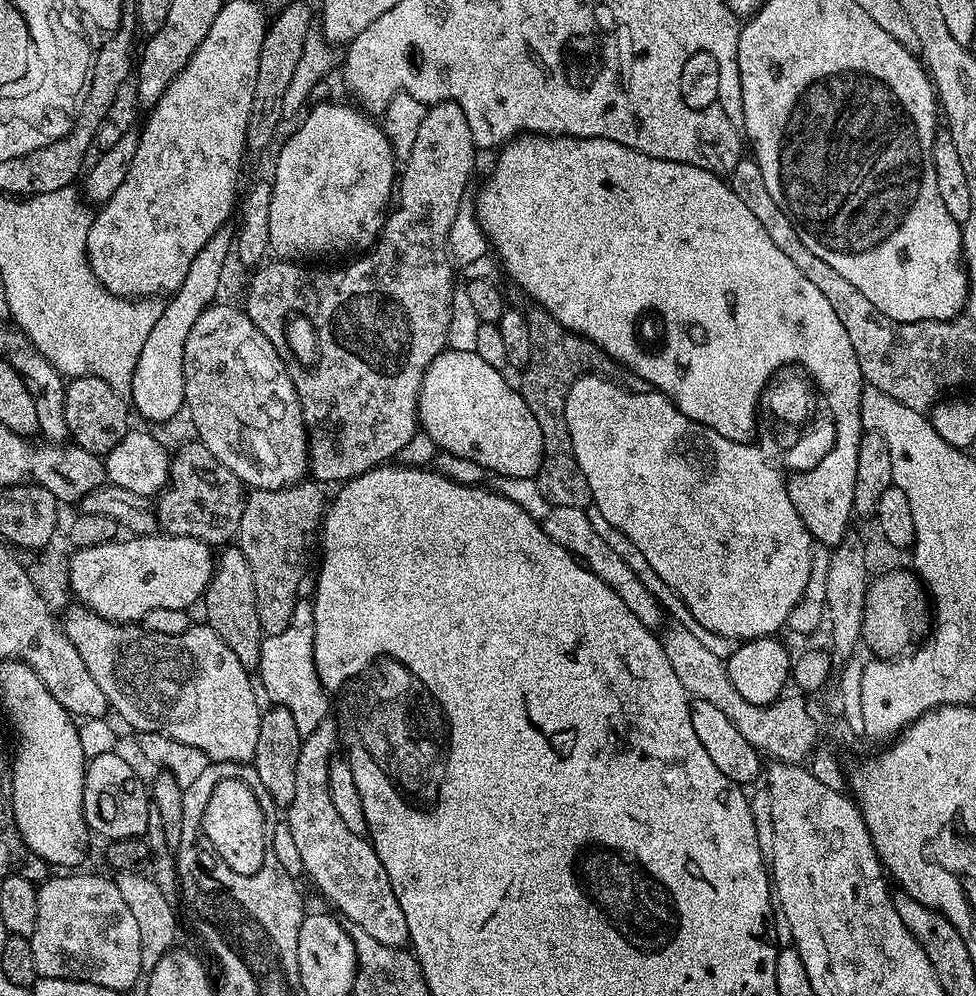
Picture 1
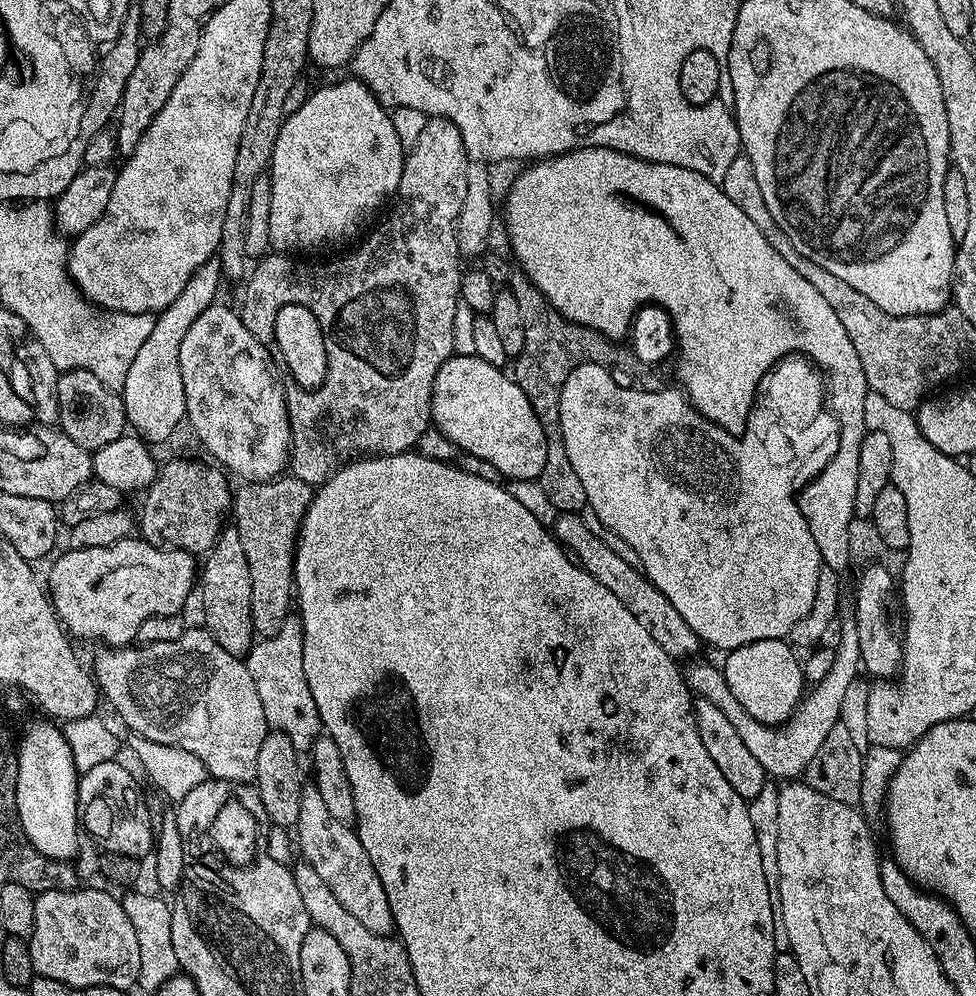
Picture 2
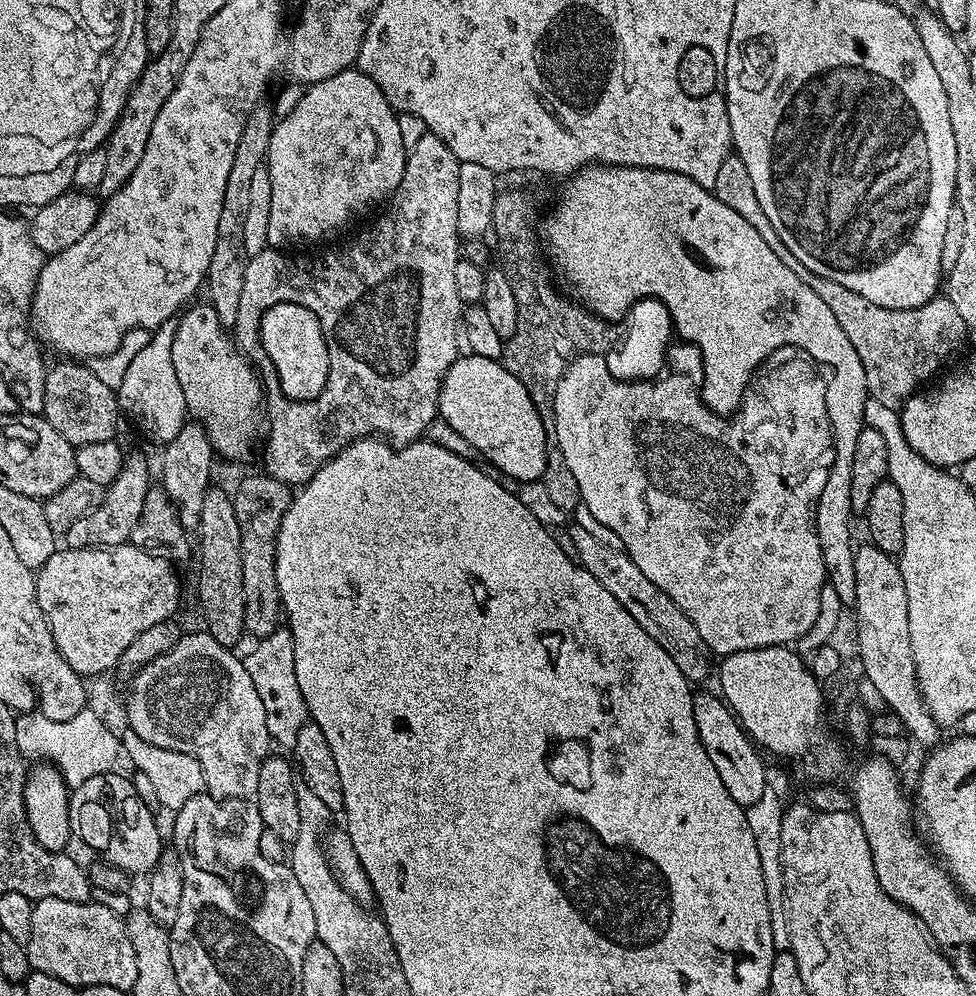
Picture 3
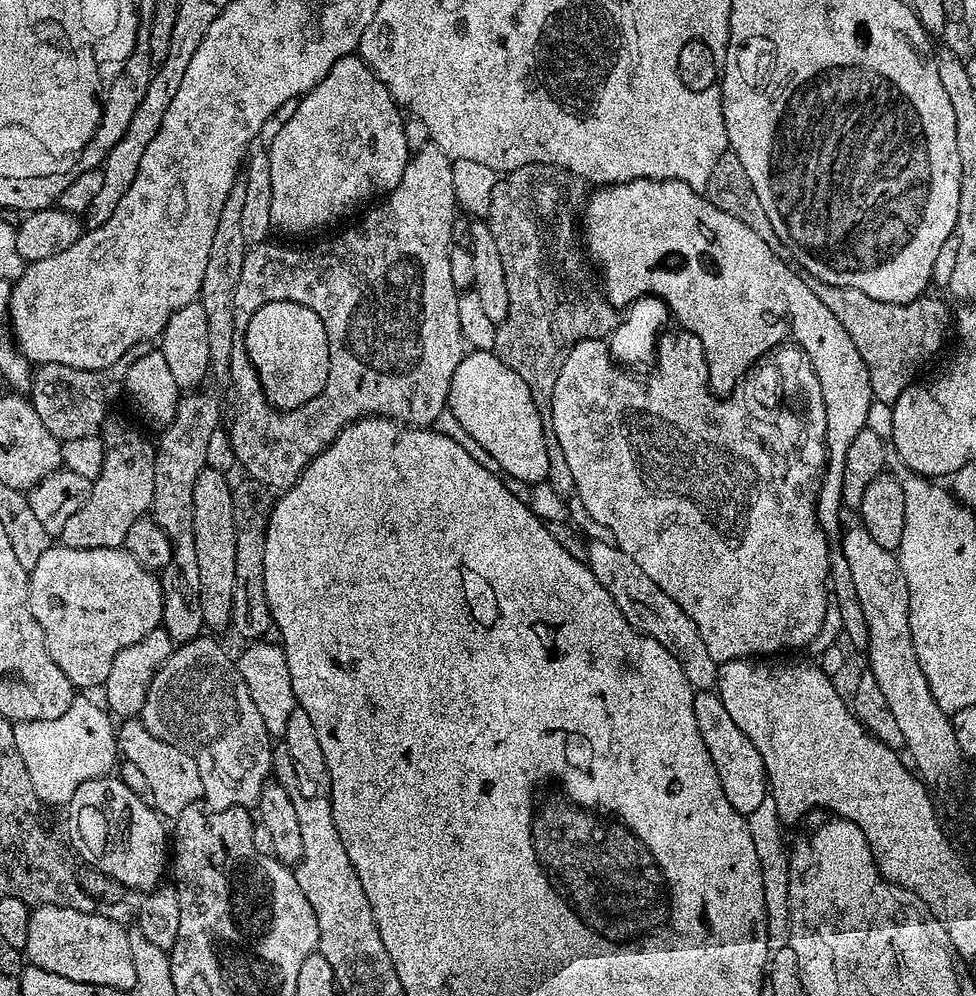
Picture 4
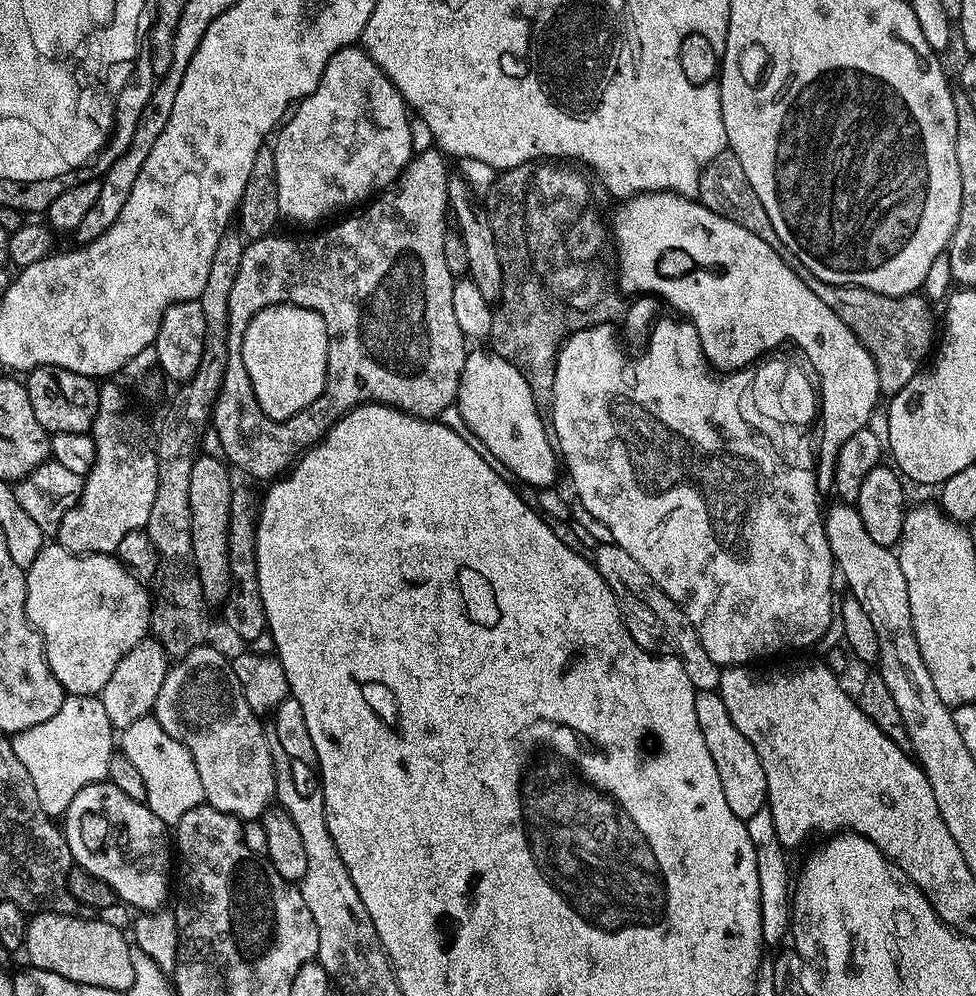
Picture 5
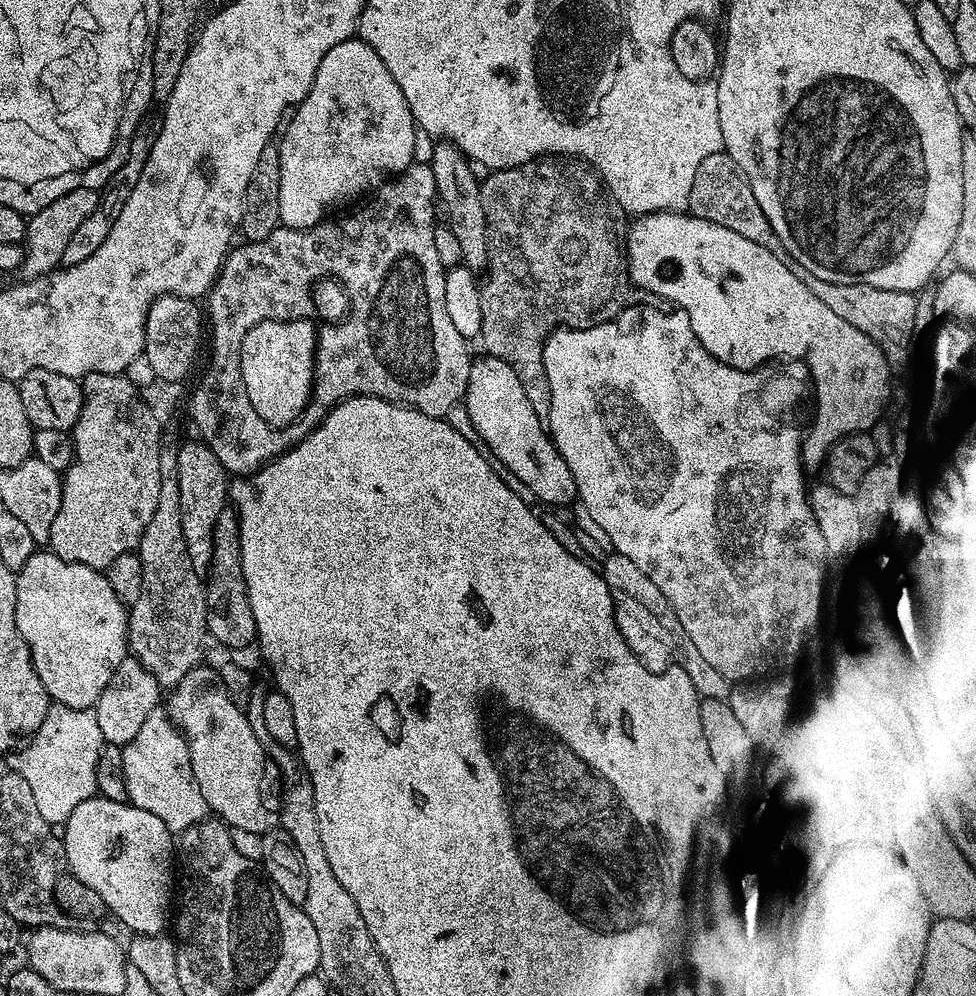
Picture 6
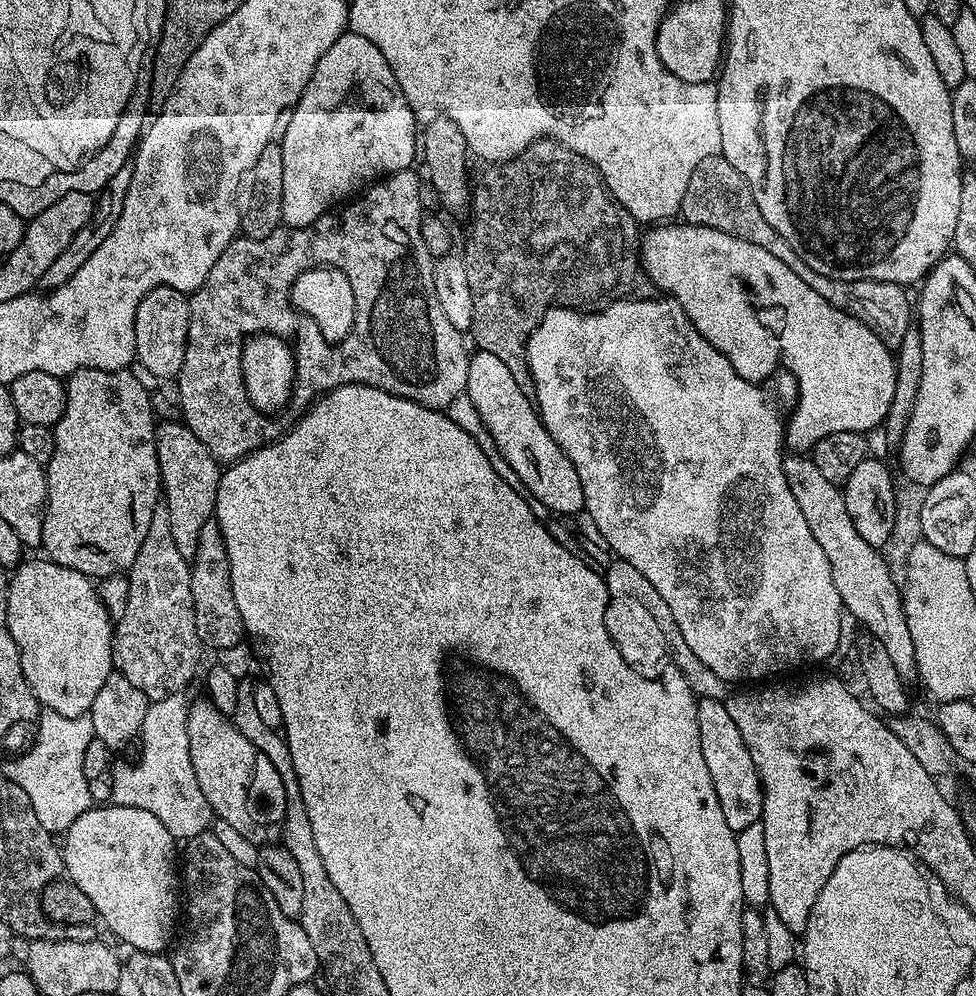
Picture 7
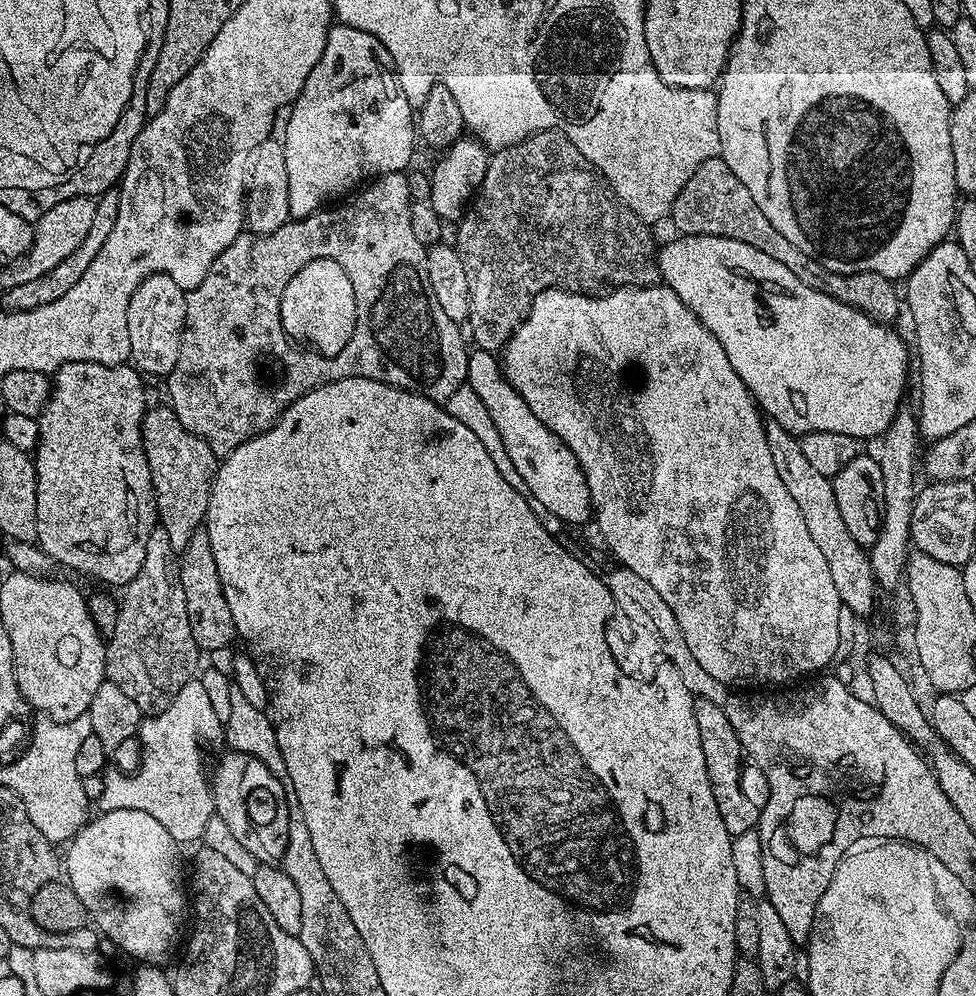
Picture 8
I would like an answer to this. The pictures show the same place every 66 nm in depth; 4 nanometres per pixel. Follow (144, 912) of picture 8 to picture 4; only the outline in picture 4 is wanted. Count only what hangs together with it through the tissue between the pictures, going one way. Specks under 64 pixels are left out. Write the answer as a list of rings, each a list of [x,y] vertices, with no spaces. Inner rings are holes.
[[[112,774],[82,782],[82,786],[74,790],[74,798],[70,798],[66,812],[68,828],[72,831],[71,843],[74,848],[76,843],[75,851],[80,851],[91,867],[122,882],[122,886],[133,893],[147,893],[161,883],[164,848],[166,852],[170,844],[169,837],[164,837],[165,821],[151,803],[130,790],[128,784]]]

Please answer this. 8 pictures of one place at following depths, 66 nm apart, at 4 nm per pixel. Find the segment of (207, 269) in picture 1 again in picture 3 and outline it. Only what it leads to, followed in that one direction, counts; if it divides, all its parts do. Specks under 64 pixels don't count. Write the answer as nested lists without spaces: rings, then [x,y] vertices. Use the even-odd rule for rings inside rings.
[[[175,319],[167,320],[153,329],[150,342],[142,348],[141,353],[130,362],[121,386],[116,390],[121,411],[159,446],[167,444],[178,436],[187,419],[185,394],[178,383],[173,360],[174,334],[177,333]]]

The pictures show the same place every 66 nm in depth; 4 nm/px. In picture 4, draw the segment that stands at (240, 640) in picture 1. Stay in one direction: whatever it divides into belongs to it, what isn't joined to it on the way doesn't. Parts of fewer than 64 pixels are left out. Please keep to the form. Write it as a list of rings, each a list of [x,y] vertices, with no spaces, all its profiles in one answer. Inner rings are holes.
[[[206,466],[192,487],[192,533],[194,554],[198,558],[198,586],[202,602],[202,618],[205,629],[220,632],[232,622],[232,607],[236,604],[236,531],[234,530],[233,485],[213,466]]]

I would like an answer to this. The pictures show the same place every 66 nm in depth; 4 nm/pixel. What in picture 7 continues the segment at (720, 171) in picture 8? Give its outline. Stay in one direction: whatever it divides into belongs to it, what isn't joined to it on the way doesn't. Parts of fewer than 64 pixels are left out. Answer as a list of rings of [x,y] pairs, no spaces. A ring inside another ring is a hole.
[[[724,156],[702,158],[702,162],[694,166],[694,174],[690,174],[690,183],[686,185],[686,194],[682,194],[679,215],[685,224],[722,230],[722,234],[730,234],[734,238],[742,238],[742,242],[754,242],[754,246],[762,246],[762,250],[774,254],[778,262],[790,266],[790,270],[794,270],[794,274],[798,274],[798,278],[802,278],[810,290],[818,290],[818,294],[822,294],[830,306],[870,326],[870,330],[882,338],[887,348],[896,350],[907,328],[914,324],[914,308],[908,305],[908,296],[904,293],[907,291],[901,285],[877,280],[839,280],[818,274],[818,270],[810,270],[810,266],[806,266],[806,262],[802,262],[802,258],[798,258],[798,254],[794,254],[792,247],[774,230],[774,226],[766,222],[762,210],[758,210],[758,202],[754,202],[754,194],[746,178],[742,178],[742,174],[738,174],[738,170],[734,170],[734,166],[730,166]]]

